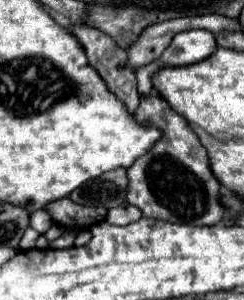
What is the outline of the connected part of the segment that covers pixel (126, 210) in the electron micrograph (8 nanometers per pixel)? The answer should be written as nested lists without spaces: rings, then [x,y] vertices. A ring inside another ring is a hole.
[[[126,203],[125,205],[112,208],[108,211],[106,221],[117,226],[126,226],[142,218],[142,213],[136,206]]]

